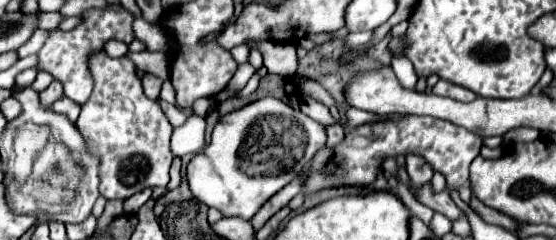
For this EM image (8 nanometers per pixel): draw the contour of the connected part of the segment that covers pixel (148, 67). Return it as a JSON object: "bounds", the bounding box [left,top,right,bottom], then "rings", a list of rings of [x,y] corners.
{"bounds":[127,51,169,79],"rings":[[[141,51],[141,53],[127,53],[135,67],[145,73],[153,73],[159,79],[169,79],[169,67],[167,67],[167,57],[161,51]]]}

